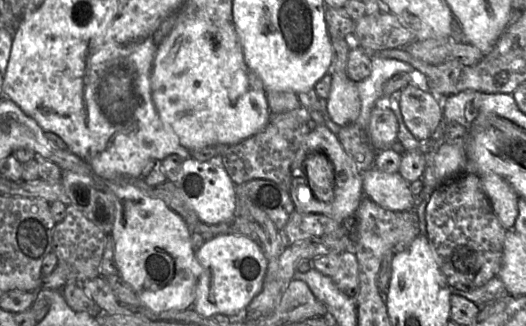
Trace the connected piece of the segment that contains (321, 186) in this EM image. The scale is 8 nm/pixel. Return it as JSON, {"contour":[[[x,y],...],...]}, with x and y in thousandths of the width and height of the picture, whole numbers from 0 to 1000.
{"contour":[[[614,469],[582,482],[576,528],[597,601],[608,617],[625,617],[633,595],[635,518],[627,488]]]}

